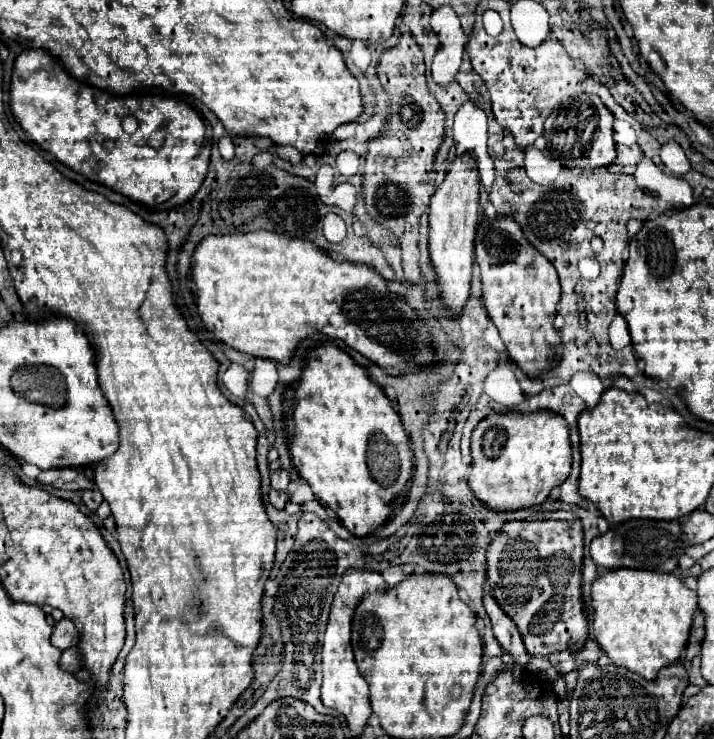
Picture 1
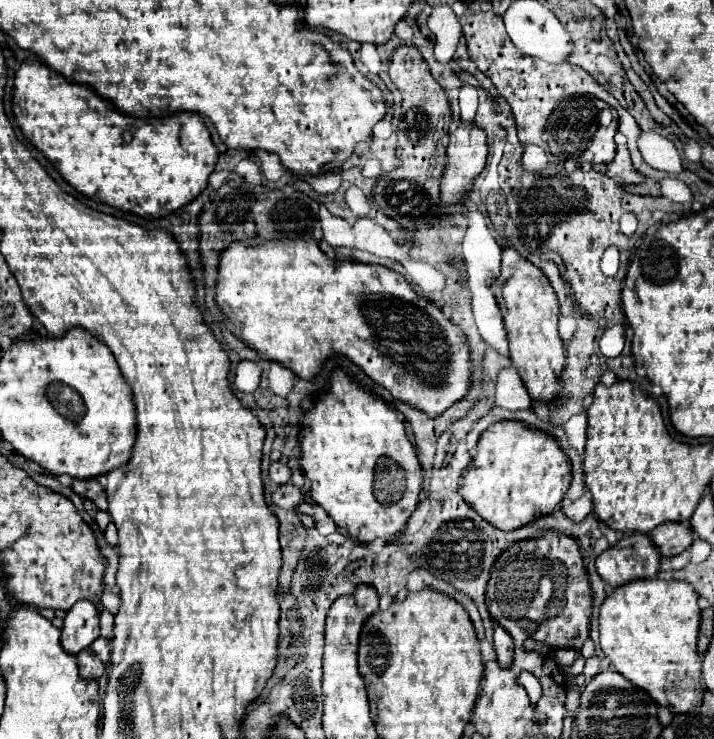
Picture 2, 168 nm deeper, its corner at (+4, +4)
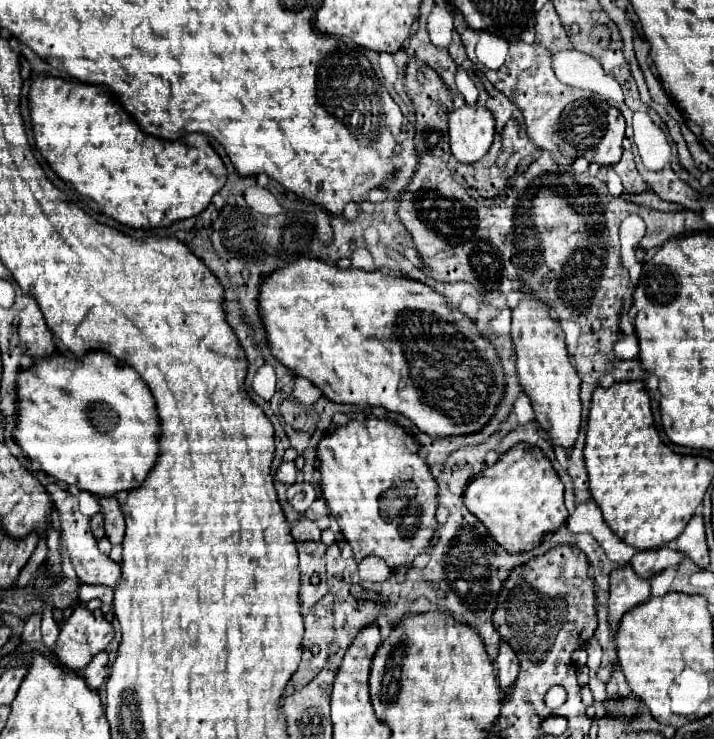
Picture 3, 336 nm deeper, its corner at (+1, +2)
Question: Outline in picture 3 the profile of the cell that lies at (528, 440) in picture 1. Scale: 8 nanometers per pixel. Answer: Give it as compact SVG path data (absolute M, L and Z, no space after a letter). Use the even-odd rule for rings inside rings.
M519 444L503 454L499 454L497 462L487 466L477 478L473 478L467 484L465 490L465 506L471 514L475 514L489 530L489 534L495 538L497 544L503 544L503 548L507 552L523 552L523 550L533 550L539 544L539 538L543 538L543 534L557 530L565 520L567 520L567 508L563 502L563 494L565 494L565 486L557 474L557 470L553 468L551 460L543 454L543 450L537 448L521 448L525 444Z

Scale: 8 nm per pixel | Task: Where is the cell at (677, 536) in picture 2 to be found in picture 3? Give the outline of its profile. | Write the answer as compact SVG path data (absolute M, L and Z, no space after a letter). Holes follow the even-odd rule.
M669 546L653 548L653 550L639 550L633 558L633 570L641 578L651 578L657 572L663 572L665 568L675 568L683 560L683 554L679 550L673 550Z

